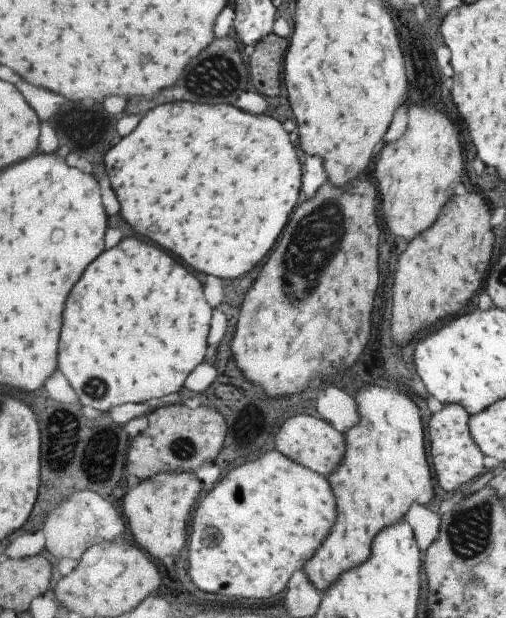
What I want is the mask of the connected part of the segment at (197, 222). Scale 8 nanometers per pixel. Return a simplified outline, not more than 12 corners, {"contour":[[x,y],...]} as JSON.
{"contour":[[154,108],[105,154],[122,214],[198,272],[270,254],[300,200],[286,128]]}

